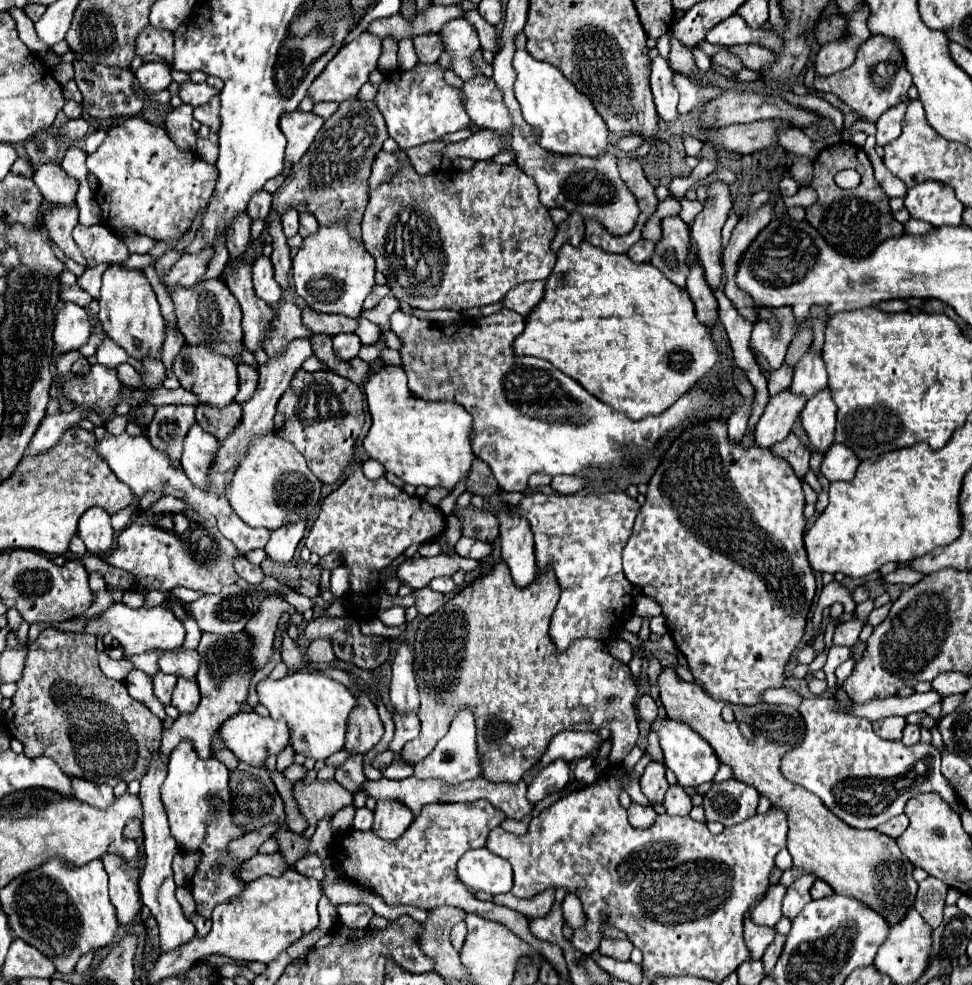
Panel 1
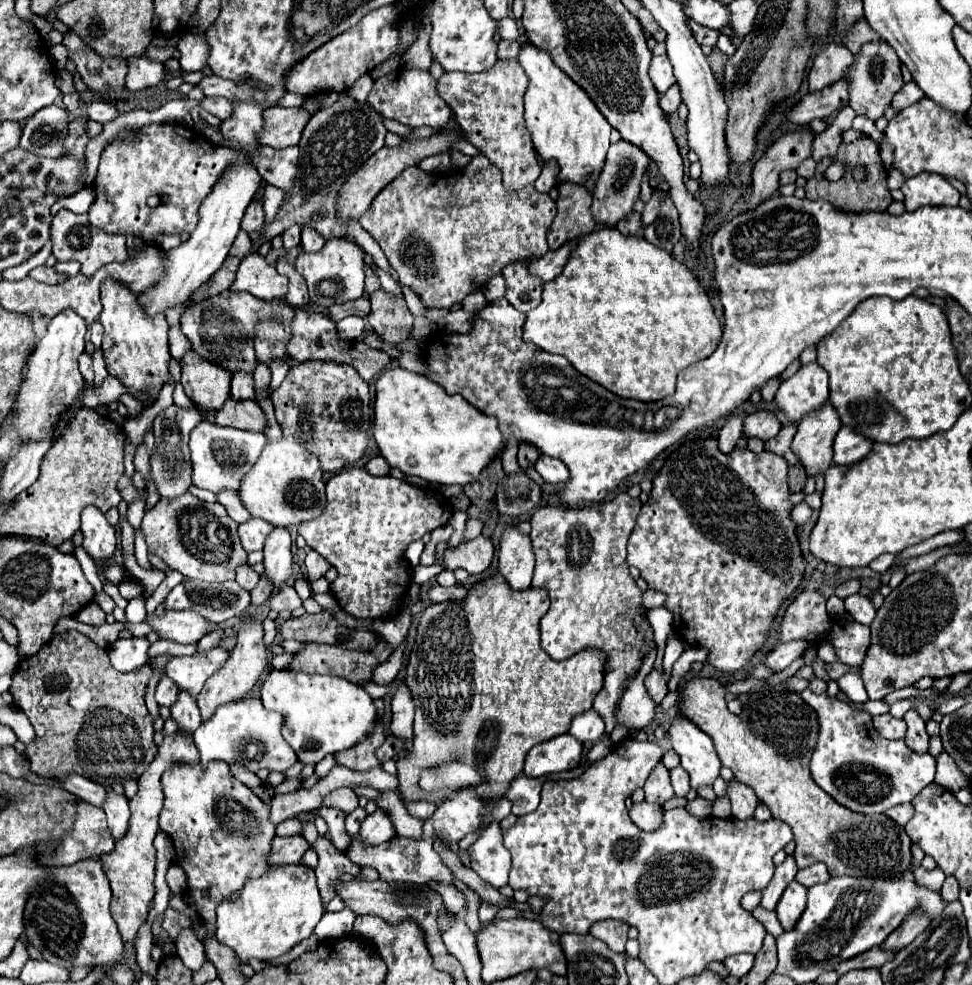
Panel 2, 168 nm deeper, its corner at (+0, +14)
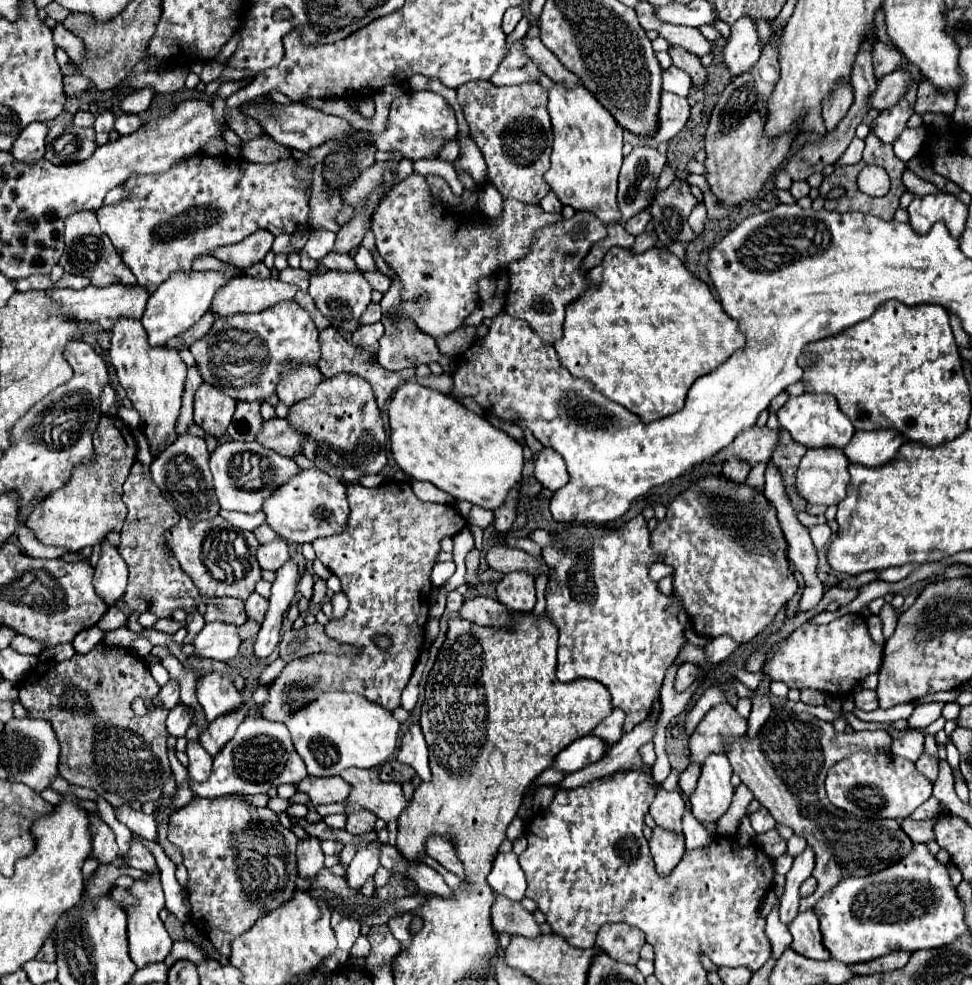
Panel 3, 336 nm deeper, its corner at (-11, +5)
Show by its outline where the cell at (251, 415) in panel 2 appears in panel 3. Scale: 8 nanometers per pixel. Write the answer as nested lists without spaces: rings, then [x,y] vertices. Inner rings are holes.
[[[270,419],[270,421],[264,421],[262,431],[258,433],[256,441],[262,443],[264,447],[274,449],[278,455],[296,457],[302,453],[304,435],[296,431],[288,423],[288,419]]]

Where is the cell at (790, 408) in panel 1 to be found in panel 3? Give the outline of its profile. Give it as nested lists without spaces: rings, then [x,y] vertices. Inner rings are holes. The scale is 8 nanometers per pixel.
[[[754,425],[746,431],[740,431],[734,443],[726,451],[718,453],[716,461],[726,463],[730,457],[736,457],[740,461],[746,461],[750,467],[754,467],[756,463],[768,463],[776,443],[778,443],[778,431]]]

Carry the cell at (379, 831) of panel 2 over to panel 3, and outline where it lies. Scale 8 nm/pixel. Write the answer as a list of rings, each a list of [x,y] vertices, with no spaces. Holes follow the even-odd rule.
[[[372,841],[368,847],[364,849],[358,849],[356,857],[350,861],[348,865],[348,871],[346,871],[346,883],[350,889],[354,891],[360,891],[362,885],[374,877],[380,861],[380,841]]]

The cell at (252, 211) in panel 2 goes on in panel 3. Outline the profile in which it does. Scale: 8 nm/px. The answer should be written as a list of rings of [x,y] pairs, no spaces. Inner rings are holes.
[[[256,231],[254,235],[246,237],[236,245],[220,247],[218,251],[214,251],[214,257],[232,263],[238,269],[248,269],[254,263],[264,261],[266,253],[272,249],[272,241],[274,235],[270,235],[270,231]]]

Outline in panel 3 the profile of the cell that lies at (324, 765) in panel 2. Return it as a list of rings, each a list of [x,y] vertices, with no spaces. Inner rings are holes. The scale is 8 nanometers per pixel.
[[[304,777],[296,783],[298,793],[306,793],[310,805],[322,805],[322,803],[342,803],[352,787],[342,777]]]

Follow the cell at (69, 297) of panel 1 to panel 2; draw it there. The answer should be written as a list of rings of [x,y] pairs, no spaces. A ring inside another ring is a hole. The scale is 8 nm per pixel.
[[[37,266],[35,270],[29,272],[29,276],[39,280],[39,282],[45,282],[45,284],[61,284],[61,282],[65,282],[69,278],[67,274],[59,274],[57,270],[53,270],[49,266]]]

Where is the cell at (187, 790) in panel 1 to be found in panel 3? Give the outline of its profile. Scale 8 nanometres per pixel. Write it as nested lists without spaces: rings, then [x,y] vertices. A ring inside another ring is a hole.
[[[234,795],[216,799],[194,797],[186,807],[170,815],[168,841],[182,851],[182,863],[188,869],[186,893],[190,901],[190,923],[208,937],[224,957],[230,957],[230,943],[238,935],[248,931],[264,913],[290,901],[296,891],[298,837],[290,829],[282,827],[278,815],[268,807],[246,805]]]

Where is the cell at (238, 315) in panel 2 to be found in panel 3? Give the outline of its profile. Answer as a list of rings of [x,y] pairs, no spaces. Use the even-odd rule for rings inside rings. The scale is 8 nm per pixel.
[[[294,301],[278,303],[258,315],[234,315],[230,319],[218,319],[210,327],[208,335],[198,339],[190,351],[196,359],[198,371],[202,379],[232,397],[234,401],[266,401],[276,393],[276,385],[282,377],[282,369],[288,363],[298,363],[298,365],[316,365],[320,359],[320,345],[318,345],[318,329],[314,321],[310,319],[308,311],[304,311],[300,305]]]

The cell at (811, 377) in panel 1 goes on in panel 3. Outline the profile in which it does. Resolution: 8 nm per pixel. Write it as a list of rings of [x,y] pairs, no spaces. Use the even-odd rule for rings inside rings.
[[[802,393],[800,397],[790,397],[784,403],[784,407],[778,409],[778,421],[790,433],[794,443],[804,445],[806,449],[818,449],[818,447],[844,449],[856,431],[850,419],[842,415],[842,411],[838,411],[836,399],[832,395]]]

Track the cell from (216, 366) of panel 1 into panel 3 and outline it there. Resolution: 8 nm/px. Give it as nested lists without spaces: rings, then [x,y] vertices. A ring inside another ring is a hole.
[[[202,383],[194,397],[194,423],[204,429],[206,435],[222,437],[234,415],[234,399],[214,391],[214,387]]]

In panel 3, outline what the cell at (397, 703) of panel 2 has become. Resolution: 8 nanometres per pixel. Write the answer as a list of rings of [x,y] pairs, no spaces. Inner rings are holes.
[[[410,725],[410,729],[402,737],[402,745],[396,757],[400,763],[410,765],[420,781],[430,781],[430,767],[428,767],[428,747],[422,735],[422,729],[418,725]]]

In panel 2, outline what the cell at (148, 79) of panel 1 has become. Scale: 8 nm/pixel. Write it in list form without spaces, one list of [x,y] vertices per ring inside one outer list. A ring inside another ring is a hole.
[[[145,54],[135,56],[127,62],[129,62],[129,74],[127,74],[125,88],[131,90],[131,92],[143,90],[143,88],[149,88],[149,86],[157,86],[159,82],[165,80],[165,66],[161,62],[151,60]]]

